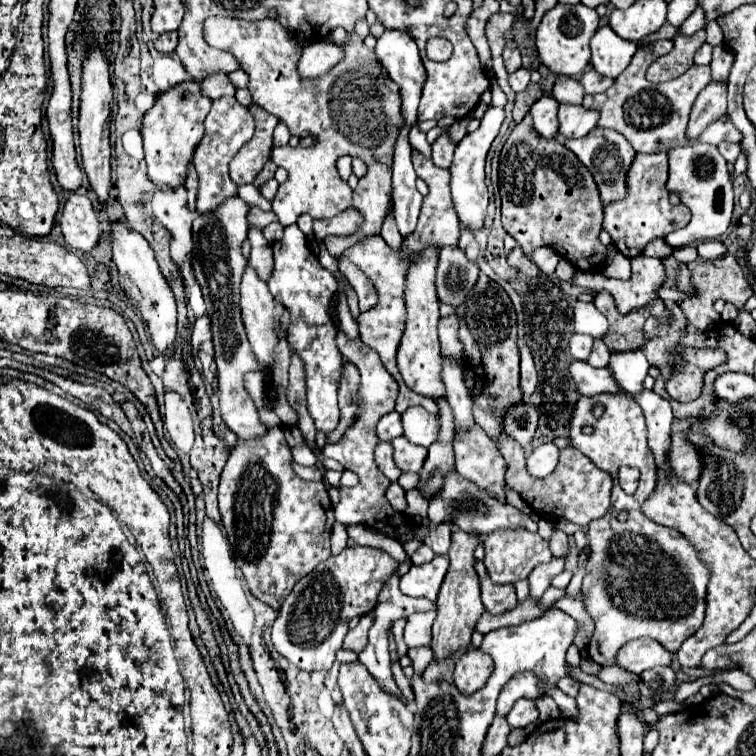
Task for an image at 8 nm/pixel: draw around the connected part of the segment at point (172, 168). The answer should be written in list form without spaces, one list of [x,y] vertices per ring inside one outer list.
[[[195,82],[177,84],[169,92],[161,94],[153,108],[147,112],[143,120],[143,146],[145,146],[145,160],[149,168],[149,180],[155,186],[167,186],[167,188],[181,188],[187,178],[187,166],[193,160],[195,148],[203,138],[203,120],[211,108],[211,100],[207,96],[201,96],[199,86]]]

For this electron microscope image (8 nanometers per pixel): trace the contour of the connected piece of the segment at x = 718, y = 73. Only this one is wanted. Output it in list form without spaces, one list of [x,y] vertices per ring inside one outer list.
[[[715,46],[713,48],[713,60],[711,60],[711,72],[713,72],[713,80],[727,80],[729,70],[733,64],[733,56],[731,52],[727,52],[727,46]]]

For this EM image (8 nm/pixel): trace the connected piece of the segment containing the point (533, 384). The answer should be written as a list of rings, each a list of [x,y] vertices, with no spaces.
[[[521,346],[521,388],[523,388],[525,402],[529,400],[529,396],[537,388],[537,372],[535,372],[531,350],[527,346]]]

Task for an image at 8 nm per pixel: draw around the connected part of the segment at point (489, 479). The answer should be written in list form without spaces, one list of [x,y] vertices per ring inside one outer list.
[[[475,424],[467,434],[453,438],[457,472],[479,484],[481,490],[487,490],[491,496],[497,496],[505,502],[505,460],[485,434],[485,430]]]

